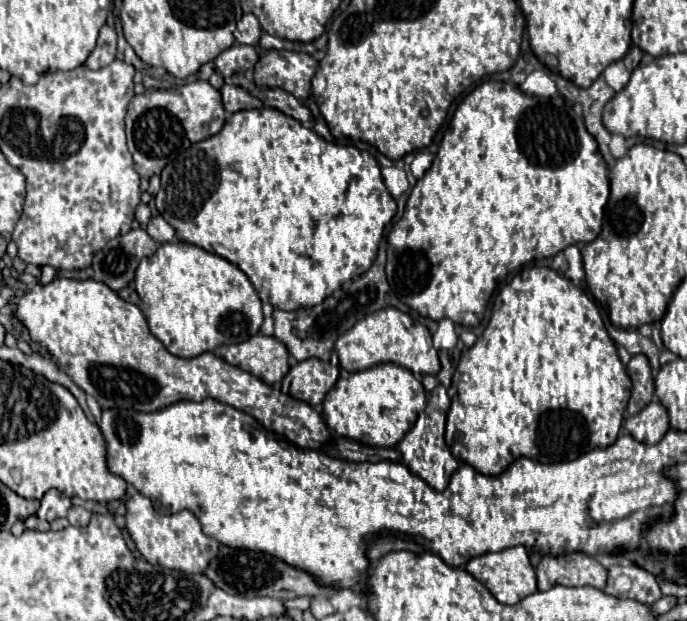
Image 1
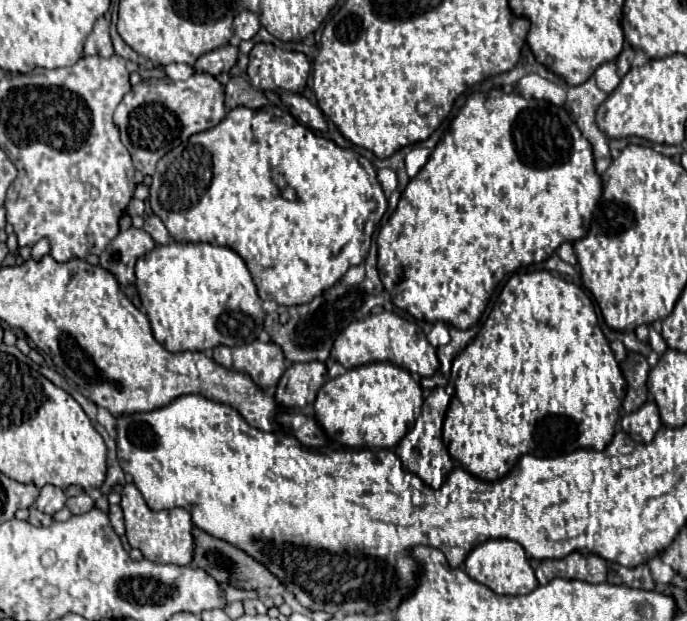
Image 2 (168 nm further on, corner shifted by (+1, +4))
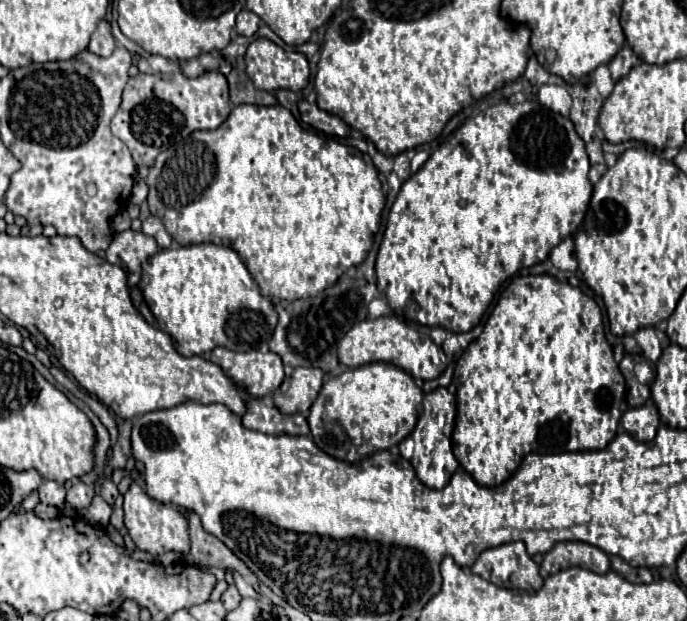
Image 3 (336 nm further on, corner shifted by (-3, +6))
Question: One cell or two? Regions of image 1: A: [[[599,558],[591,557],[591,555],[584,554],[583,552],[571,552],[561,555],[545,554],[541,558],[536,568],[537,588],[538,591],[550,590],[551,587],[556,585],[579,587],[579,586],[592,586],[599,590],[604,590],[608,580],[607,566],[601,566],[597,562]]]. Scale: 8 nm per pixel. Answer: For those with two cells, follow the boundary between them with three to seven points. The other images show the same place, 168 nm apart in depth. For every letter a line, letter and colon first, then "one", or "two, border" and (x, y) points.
A: one

